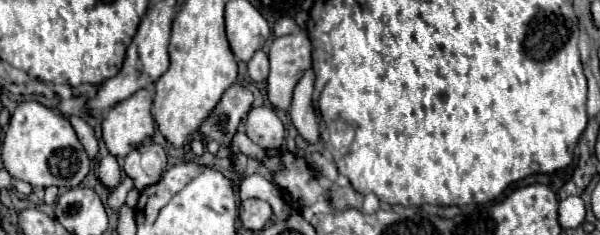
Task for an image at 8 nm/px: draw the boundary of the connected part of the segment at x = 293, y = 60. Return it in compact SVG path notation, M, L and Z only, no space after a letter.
M306 31L298 35L276 37L268 51L270 75L268 75L268 101L276 109L288 109L292 103L292 91L302 73L310 67L310 39Z

